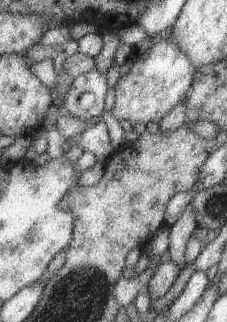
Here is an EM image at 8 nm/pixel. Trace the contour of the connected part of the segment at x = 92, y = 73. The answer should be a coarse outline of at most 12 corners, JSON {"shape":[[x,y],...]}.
{"shape":[[95,68],[72,80],[62,110],[100,117],[106,77]]}

